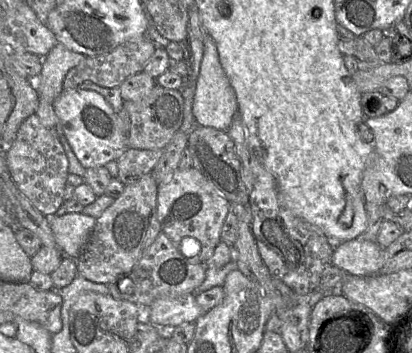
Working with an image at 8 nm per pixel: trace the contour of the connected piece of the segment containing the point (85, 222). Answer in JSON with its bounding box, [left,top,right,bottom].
[47,213,96,259]

